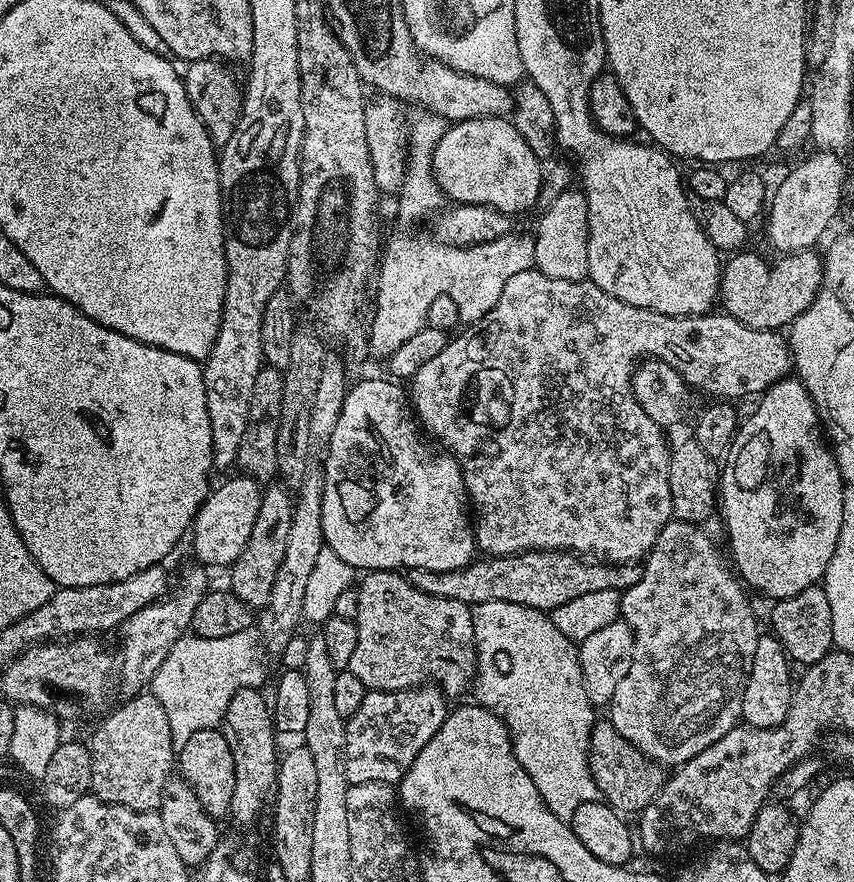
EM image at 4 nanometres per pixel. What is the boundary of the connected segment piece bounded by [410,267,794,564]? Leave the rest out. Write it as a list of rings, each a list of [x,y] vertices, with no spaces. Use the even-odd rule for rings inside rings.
[[[535,267],[522,270],[522,274],[514,274],[514,278],[510,278],[510,282],[506,282],[506,287],[502,290],[502,294],[496,296],[494,306],[489,312],[483,313],[479,317],[480,320],[473,328],[465,327],[459,334],[453,335],[449,339],[446,350],[442,350],[434,358],[430,358],[430,362],[426,362],[426,366],[422,366],[422,370],[414,373],[410,381],[410,403],[414,409],[414,415],[422,425],[423,431],[427,433],[433,441],[439,442],[447,451],[456,457],[456,461],[460,464],[462,470],[462,478],[464,479],[464,490],[467,499],[470,501],[471,511],[474,513],[474,535],[476,538],[477,549],[485,557],[494,556],[517,556],[520,552],[571,552],[580,558],[591,558],[596,562],[605,564],[634,564],[643,561],[648,555],[648,551],[654,546],[654,542],[658,538],[658,534],[667,526],[668,521],[673,519],[672,503],[670,502],[670,474],[668,473],[668,453],[670,444],[664,441],[665,433],[661,429],[655,427],[650,422],[650,417],[646,414],[646,410],[642,410],[642,406],[638,406],[638,402],[632,393],[632,371],[636,365],[645,358],[653,360],[661,360],[670,366],[674,366],[674,370],[678,370],[678,374],[684,380],[684,383],[696,388],[700,392],[709,392],[712,398],[732,398],[728,396],[744,396],[747,392],[756,392],[755,394],[763,394],[770,386],[774,386],[779,380],[785,379],[793,371],[794,357],[791,348],[788,347],[787,339],[779,331],[771,328],[751,328],[742,322],[738,322],[734,317],[727,314],[705,314],[703,316],[671,316],[670,314],[658,314],[654,310],[646,310],[638,306],[630,306],[626,302],[622,302],[618,298],[614,298],[610,294],[606,294],[606,290],[602,290],[597,284],[585,278],[582,280],[563,280],[562,278],[550,278],[546,274],[536,271]]]

